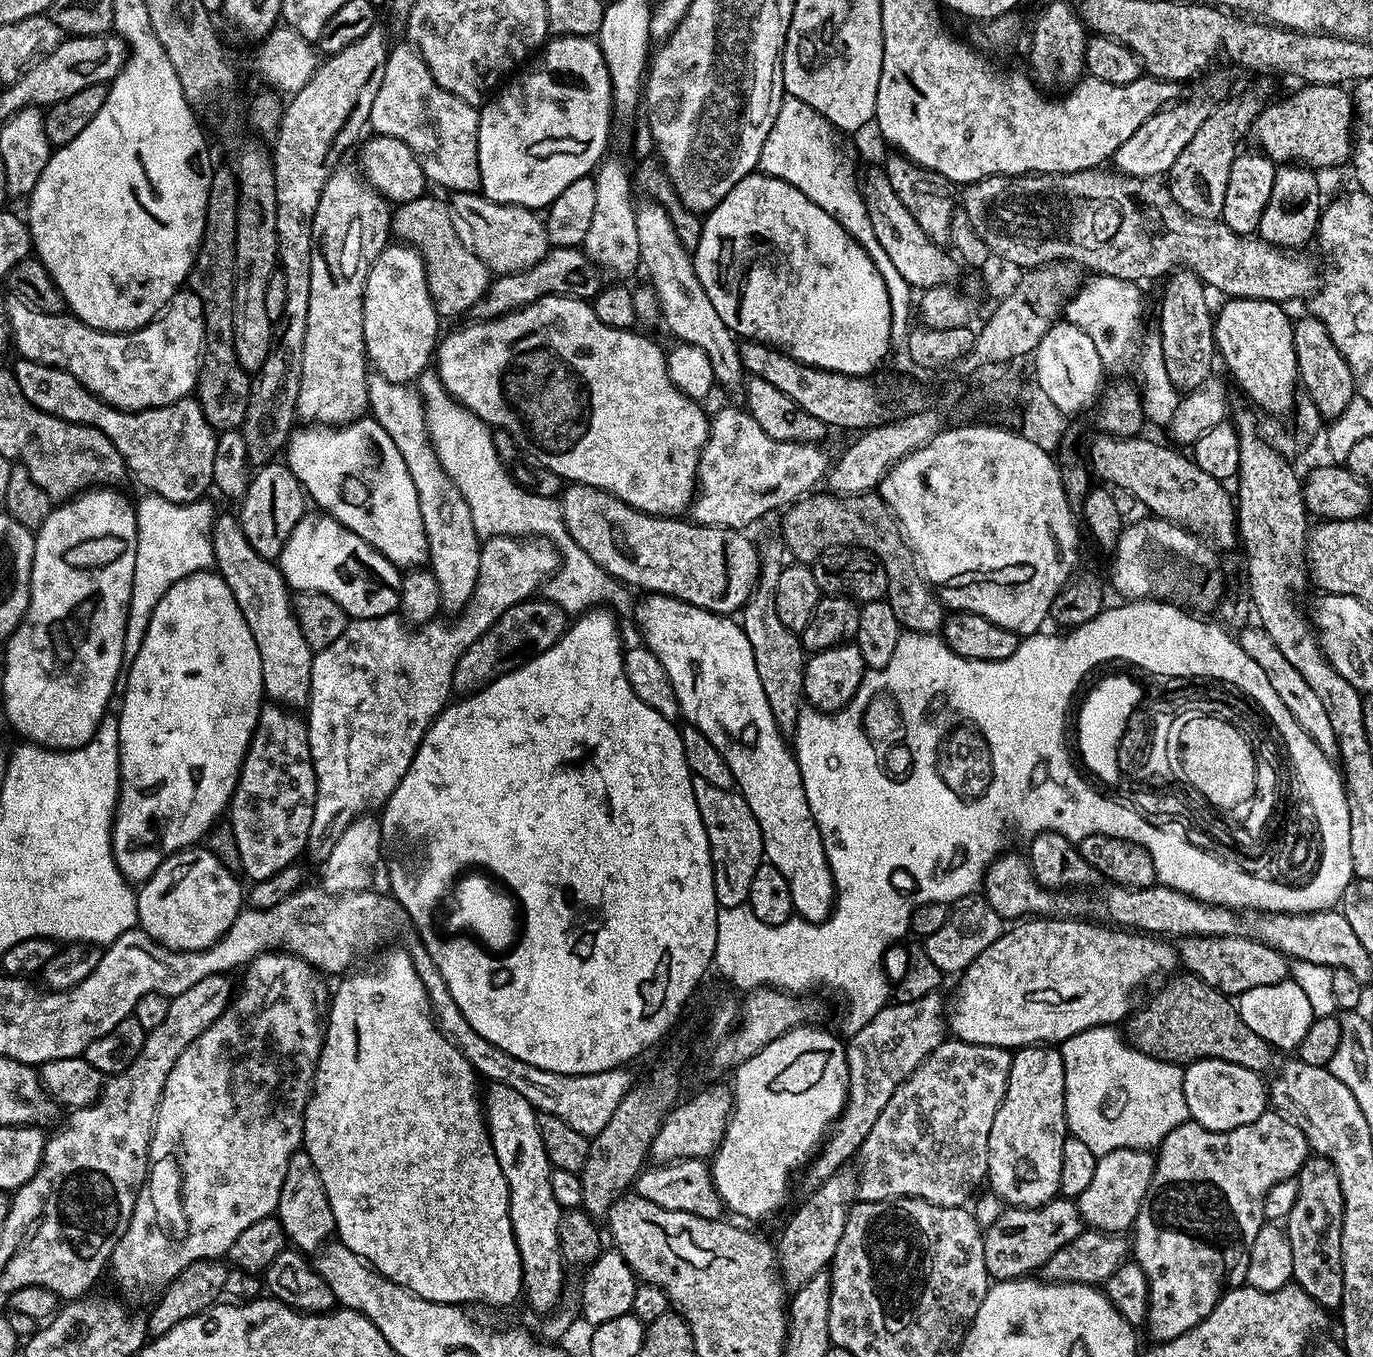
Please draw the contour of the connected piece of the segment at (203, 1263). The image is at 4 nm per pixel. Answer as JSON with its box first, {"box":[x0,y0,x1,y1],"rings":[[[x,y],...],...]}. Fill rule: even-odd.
{"box":[147,1259,262,1338],"rings":[[[223,1259],[199,1260],[186,1266],[186,1270],[182,1270],[182,1274],[174,1277],[164,1287],[164,1291],[159,1293],[157,1300],[160,1301],[153,1306],[152,1312],[147,1313],[149,1337],[155,1338],[166,1334],[170,1330],[174,1330],[174,1326],[178,1326],[178,1322],[199,1312],[205,1312],[214,1304],[221,1303],[223,1296],[220,1295],[223,1294],[224,1288],[229,1288],[232,1292],[236,1292],[240,1288],[241,1297],[244,1300],[257,1299],[262,1292],[261,1281],[255,1275],[233,1270]]]}

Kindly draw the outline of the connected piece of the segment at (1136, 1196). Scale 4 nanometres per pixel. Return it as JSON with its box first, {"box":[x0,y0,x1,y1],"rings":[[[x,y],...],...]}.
{"box":[1078,1148,1155,1233],"rings":[[[1119,1148],[1099,1157],[1094,1166],[1094,1179],[1090,1182],[1090,1186],[1086,1186],[1086,1190],[1082,1190],[1082,1194],[1078,1197],[1080,1217],[1084,1219],[1085,1225],[1098,1232],[1127,1233],[1127,1228],[1129,1231],[1135,1225],[1140,1203],[1146,1198],[1146,1190],[1150,1186],[1150,1178],[1155,1169],[1155,1155],[1143,1148]]]}

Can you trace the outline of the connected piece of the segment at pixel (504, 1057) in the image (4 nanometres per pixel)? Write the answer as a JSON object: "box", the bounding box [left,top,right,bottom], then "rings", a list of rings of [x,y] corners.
{"box":[406,938,634,1138],"rings":[[[412,938],[412,941],[406,944],[406,951],[422,982],[424,995],[438,1021],[440,1031],[455,1044],[457,1050],[468,1059],[470,1066],[476,1069],[483,1079],[485,1076],[485,1081],[505,1084],[510,1086],[510,1090],[518,1090],[518,1094],[522,1094],[522,1098],[526,1098],[526,1102],[530,1102],[537,1113],[554,1114],[562,1118],[562,1122],[574,1126],[574,1130],[578,1130],[584,1136],[591,1138],[599,1134],[599,1131],[606,1126],[606,1122],[613,1117],[618,1104],[634,1087],[634,1079],[632,1080],[631,1074],[627,1072],[629,1070],[627,1067],[611,1068],[598,1074],[571,1076],[530,1066],[530,1062],[522,1062],[522,1058],[506,1054],[506,1050],[502,1050],[496,1043],[478,1034],[478,1030],[474,1030],[474,1026],[466,1022],[464,1012],[458,1010],[458,1002],[454,1002],[438,966],[424,949],[423,939]]]}

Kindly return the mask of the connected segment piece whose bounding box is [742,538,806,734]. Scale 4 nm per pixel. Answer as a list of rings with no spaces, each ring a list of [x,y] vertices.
[[[775,539],[759,541],[760,575],[756,587],[743,606],[742,627],[750,642],[750,650],[754,650],[754,666],[758,666],[758,679],[762,682],[762,690],[766,690],[766,702],[770,702],[770,714],[774,714],[774,722],[780,727],[781,732],[792,734],[796,731],[796,723],[804,700],[806,653],[800,644],[799,635],[782,626],[778,610],[774,606],[774,586],[778,586],[778,574],[782,574],[786,563],[783,539]]]

